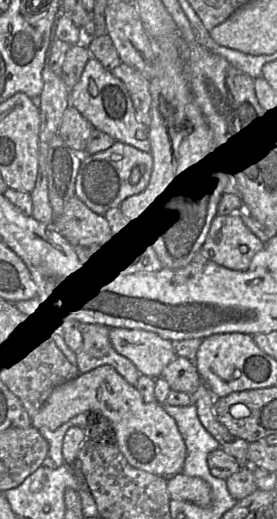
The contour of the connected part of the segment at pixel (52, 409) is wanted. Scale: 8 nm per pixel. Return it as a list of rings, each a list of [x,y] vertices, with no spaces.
[[[103,365],[85,374],[80,374],[77,378],[56,388],[41,410],[31,418],[31,424],[39,430],[43,427],[55,430],[85,412],[99,412],[110,420],[116,433],[117,446],[133,467],[165,478],[170,478],[183,471],[187,450],[176,421],[168,415],[163,404],[157,401],[146,402],[135,386],[109,365]]]

